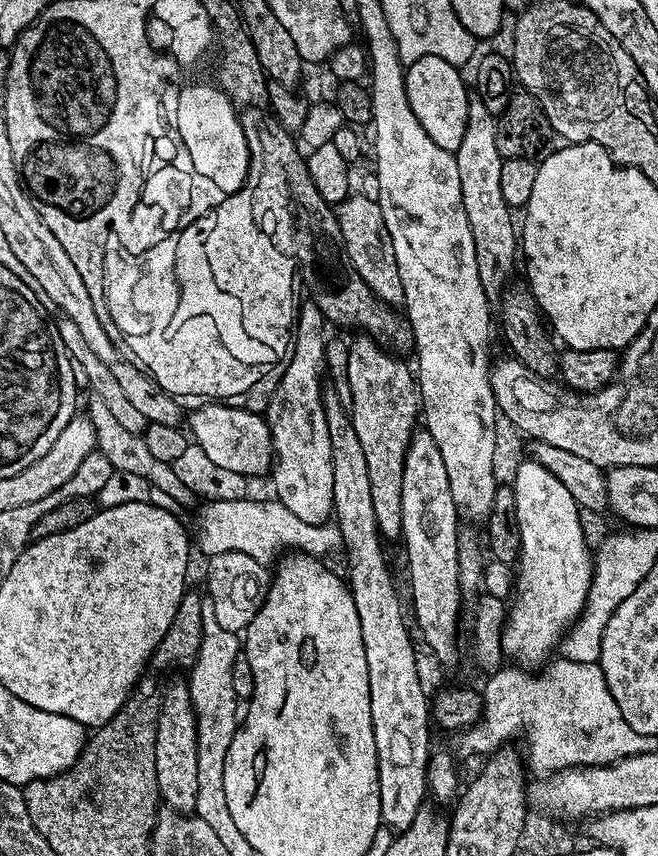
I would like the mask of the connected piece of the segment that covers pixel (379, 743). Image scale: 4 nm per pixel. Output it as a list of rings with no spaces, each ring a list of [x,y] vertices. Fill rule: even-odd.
[[[331,390],[323,393],[323,402],[326,414],[326,424],[329,427],[330,451],[333,454],[334,520],[340,530],[342,550],[348,554],[348,574],[346,573],[346,578],[353,594],[354,604],[357,606],[359,625],[362,632],[362,643],[366,650],[366,665],[369,666],[370,719],[373,722],[374,745],[377,750],[378,790],[381,791],[382,824],[388,829],[391,829],[393,833],[399,834],[408,829],[410,822],[414,822],[414,818],[420,812],[421,808],[425,807],[426,800],[424,800],[424,795],[427,797],[430,792],[428,787],[428,758],[434,751],[434,745],[432,745],[432,732],[428,729],[428,726],[430,727],[430,696],[428,692],[427,694],[424,693],[424,684],[420,681],[420,668],[416,665],[416,648],[412,645],[411,638],[408,637],[408,624],[404,621],[403,610],[400,609],[400,596],[396,593],[395,586],[392,585],[392,572],[388,569],[388,560],[384,557],[383,546],[380,545],[380,543],[382,543],[382,537],[380,535],[380,527],[376,521],[376,515],[374,514],[374,498],[370,498],[370,470],[366,470],[366,454],[362,454],[362,442],[358,442],[358,434],[354,434],[351,415],[346,411],[345,405],[338,402],[338,398]]]

